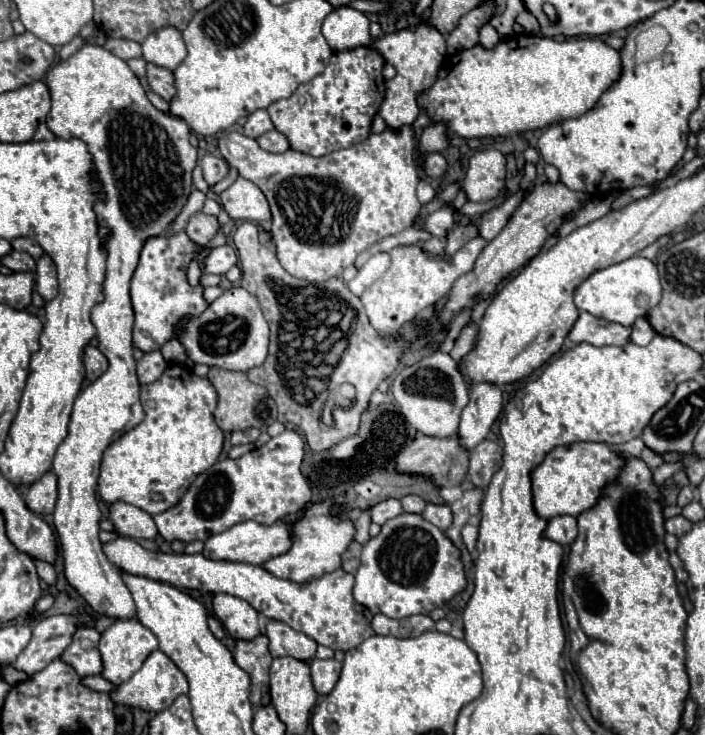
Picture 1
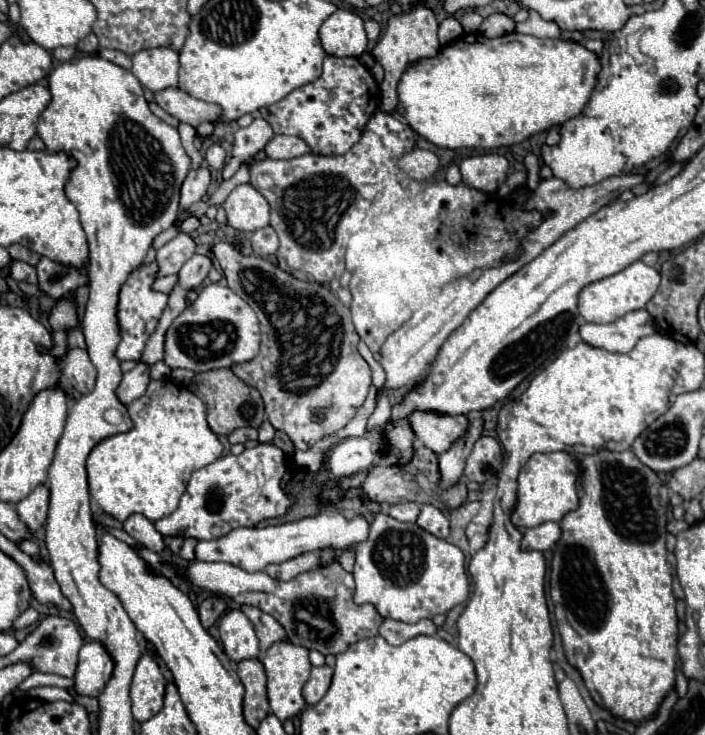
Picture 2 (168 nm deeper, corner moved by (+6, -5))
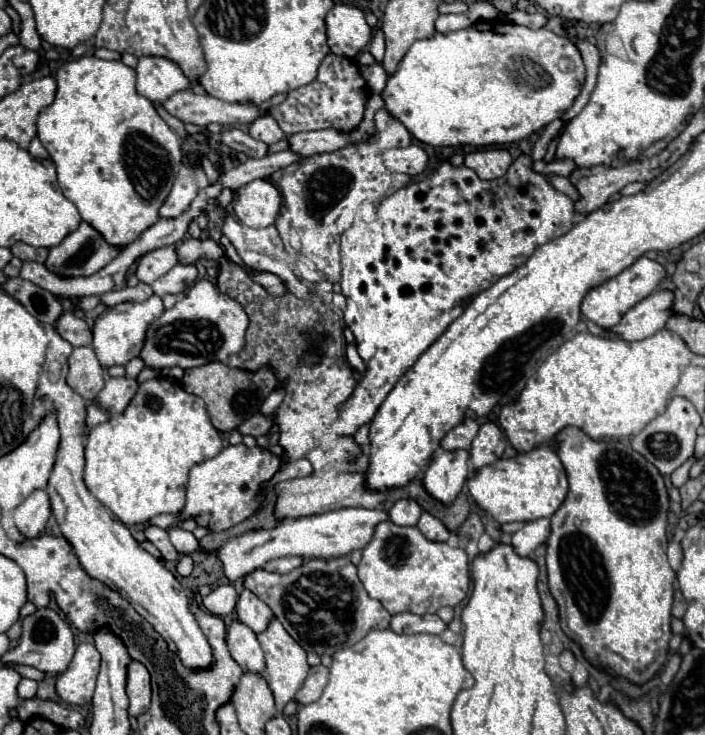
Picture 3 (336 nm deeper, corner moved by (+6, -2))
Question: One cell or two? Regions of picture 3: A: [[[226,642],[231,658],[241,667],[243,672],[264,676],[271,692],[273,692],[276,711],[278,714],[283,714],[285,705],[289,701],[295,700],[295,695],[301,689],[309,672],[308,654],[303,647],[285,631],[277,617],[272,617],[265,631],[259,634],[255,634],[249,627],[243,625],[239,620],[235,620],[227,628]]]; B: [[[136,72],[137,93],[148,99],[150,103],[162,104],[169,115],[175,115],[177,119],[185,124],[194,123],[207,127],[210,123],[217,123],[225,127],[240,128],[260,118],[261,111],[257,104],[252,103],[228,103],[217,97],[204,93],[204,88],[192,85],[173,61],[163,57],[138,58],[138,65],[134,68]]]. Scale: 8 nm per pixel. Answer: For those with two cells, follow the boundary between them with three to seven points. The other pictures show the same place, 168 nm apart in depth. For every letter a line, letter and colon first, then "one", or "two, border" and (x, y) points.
A: two, border (256, 634), (255, 636), (263, 651), (265, 661), (264, 675)
B: two, border (203, 93), (190, 89), (179, 90), (171, 94), (162, 104)

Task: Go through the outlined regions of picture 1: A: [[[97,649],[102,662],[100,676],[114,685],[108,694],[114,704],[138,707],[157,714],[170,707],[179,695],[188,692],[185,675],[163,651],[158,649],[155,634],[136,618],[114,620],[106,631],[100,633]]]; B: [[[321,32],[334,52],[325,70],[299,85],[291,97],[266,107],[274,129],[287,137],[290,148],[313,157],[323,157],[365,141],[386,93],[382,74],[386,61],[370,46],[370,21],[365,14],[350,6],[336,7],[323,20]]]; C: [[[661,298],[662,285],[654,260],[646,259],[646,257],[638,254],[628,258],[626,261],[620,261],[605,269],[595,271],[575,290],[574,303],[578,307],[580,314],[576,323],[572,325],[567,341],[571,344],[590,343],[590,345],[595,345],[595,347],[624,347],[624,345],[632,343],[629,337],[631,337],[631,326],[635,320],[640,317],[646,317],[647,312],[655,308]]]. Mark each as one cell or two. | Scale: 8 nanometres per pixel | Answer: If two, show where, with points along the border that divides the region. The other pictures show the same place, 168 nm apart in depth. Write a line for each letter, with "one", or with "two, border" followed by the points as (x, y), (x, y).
A: two, border (157, 648), (127, 680), (114, 686)
B: two, border (369, 46), (358, 46), (334, 52)
C: two, border (580, 312), (590, 312), (606, 320), (630, 326)

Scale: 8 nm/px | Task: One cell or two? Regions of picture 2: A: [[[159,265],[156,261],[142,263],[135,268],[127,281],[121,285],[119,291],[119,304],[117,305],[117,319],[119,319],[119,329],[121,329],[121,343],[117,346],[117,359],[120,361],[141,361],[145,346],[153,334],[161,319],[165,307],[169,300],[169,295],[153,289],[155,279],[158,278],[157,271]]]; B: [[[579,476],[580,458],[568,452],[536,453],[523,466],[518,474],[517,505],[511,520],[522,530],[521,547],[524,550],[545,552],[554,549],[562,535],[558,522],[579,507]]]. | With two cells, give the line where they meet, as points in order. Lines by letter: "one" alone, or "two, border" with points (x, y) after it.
A: one
B: two, border (557, 522), (548, 520), (522, 530)

